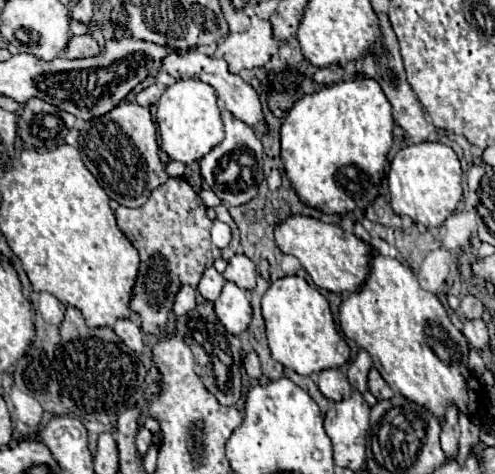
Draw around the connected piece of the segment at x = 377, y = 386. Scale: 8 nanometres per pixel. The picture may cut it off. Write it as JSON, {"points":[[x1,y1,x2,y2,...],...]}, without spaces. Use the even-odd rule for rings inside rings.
{"points":[[372,367,370,373,368,373,368,389,370,389,370,393,372,393,378,401,382,401,382,399,392,399,392,397,394,397,392,389,388,387,388,383,380,377,380,373,378,373,374,367]]}

